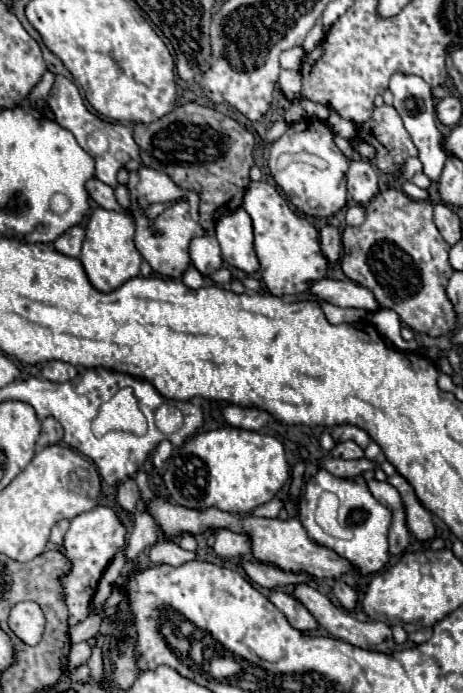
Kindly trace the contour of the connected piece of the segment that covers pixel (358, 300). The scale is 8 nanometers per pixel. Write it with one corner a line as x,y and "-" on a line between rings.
324,277
312,283
310,293
338,307
354,307
354,309
366,309
366,311
380,309
374,293
370,293
370,289
362,285
356,285
354,281
334,281

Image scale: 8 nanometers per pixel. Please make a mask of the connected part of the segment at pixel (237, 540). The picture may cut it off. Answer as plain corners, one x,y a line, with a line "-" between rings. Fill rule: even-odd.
218,531
216,533
216,543
214,543
214,553
218,557
236,557
236,555
246,555
250,551
250,539
246,535
236,535
232,531

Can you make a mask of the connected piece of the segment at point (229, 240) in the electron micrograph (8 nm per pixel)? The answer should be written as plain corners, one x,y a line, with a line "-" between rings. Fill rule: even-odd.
238,207
230,215
220,217
220,221
216,223
216,237
222,247
222,259
228,265
244,273
258,271
260,265
254,251
252,219
242,207

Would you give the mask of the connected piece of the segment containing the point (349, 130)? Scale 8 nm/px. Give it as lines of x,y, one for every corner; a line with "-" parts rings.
330,109
330,117
326,119
328,121
328,127
332,129
334,135
340,135
344,139
352,139
352,137
358,137
358,123
350,121
350,119
344,119
338,111

